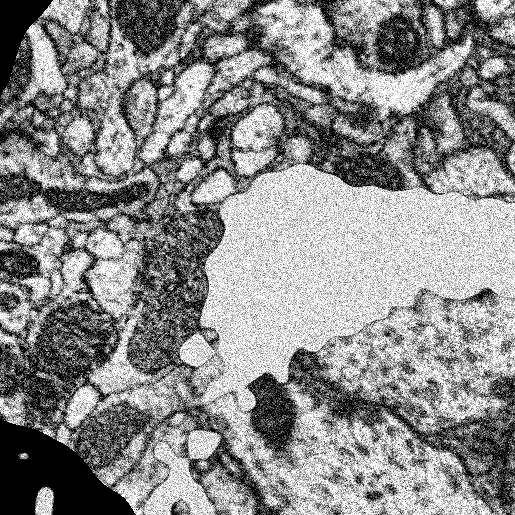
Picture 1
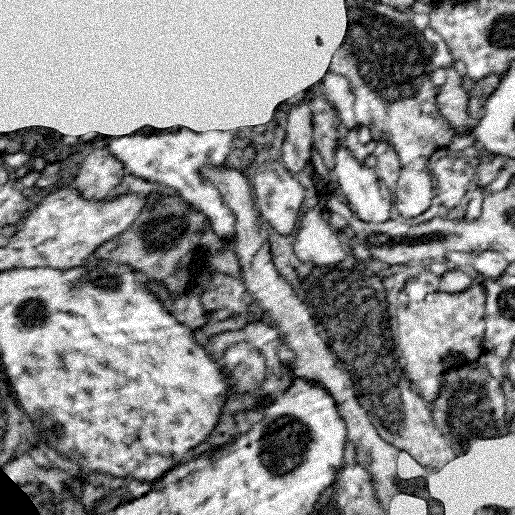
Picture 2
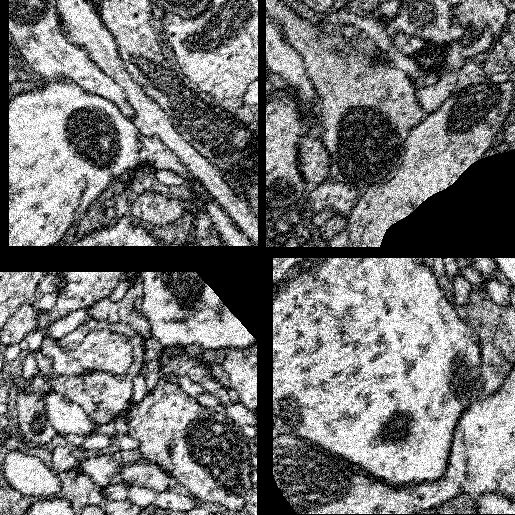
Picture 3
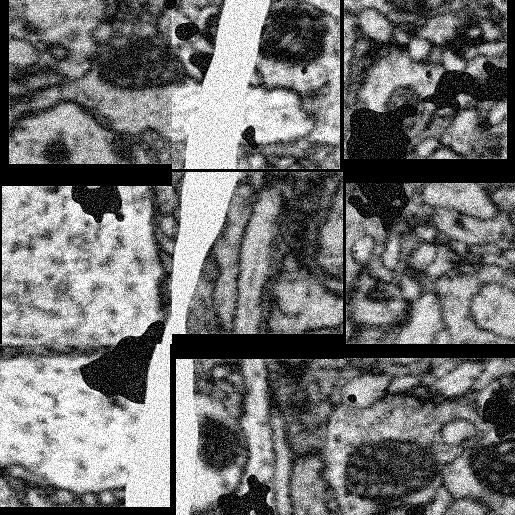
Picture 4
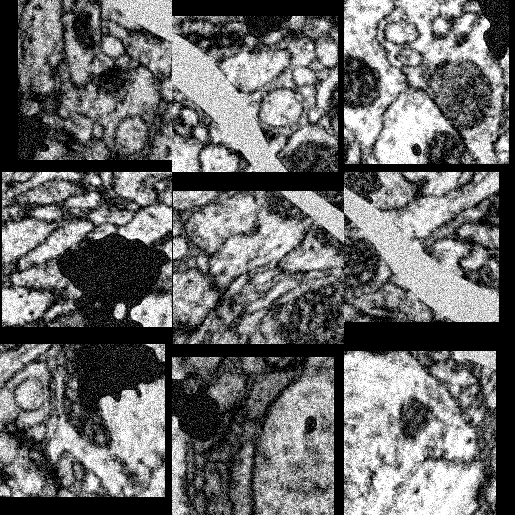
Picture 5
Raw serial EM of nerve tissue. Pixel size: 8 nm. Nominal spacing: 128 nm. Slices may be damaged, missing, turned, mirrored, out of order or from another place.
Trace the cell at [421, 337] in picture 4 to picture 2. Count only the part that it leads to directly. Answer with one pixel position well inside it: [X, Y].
[369, 199]

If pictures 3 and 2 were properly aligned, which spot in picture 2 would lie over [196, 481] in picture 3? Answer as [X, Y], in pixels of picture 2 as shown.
[344, 66]

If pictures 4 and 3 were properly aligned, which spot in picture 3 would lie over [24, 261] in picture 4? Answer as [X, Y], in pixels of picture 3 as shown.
[329, 375]

